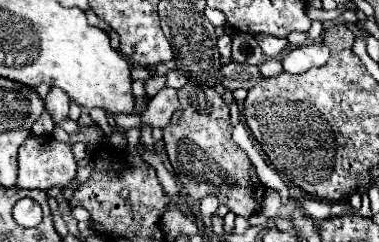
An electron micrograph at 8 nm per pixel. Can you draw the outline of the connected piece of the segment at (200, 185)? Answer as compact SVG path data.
M184 85L178 89L180 109L172 117L172 123L164 127L164 145L174 177L184 187L184 193L194 205L200 205L202 197L214 195L238 217L250 217L262 211L266 187L256 175L256 167L248 155L232 143L232 129L228 105L212 87Z

